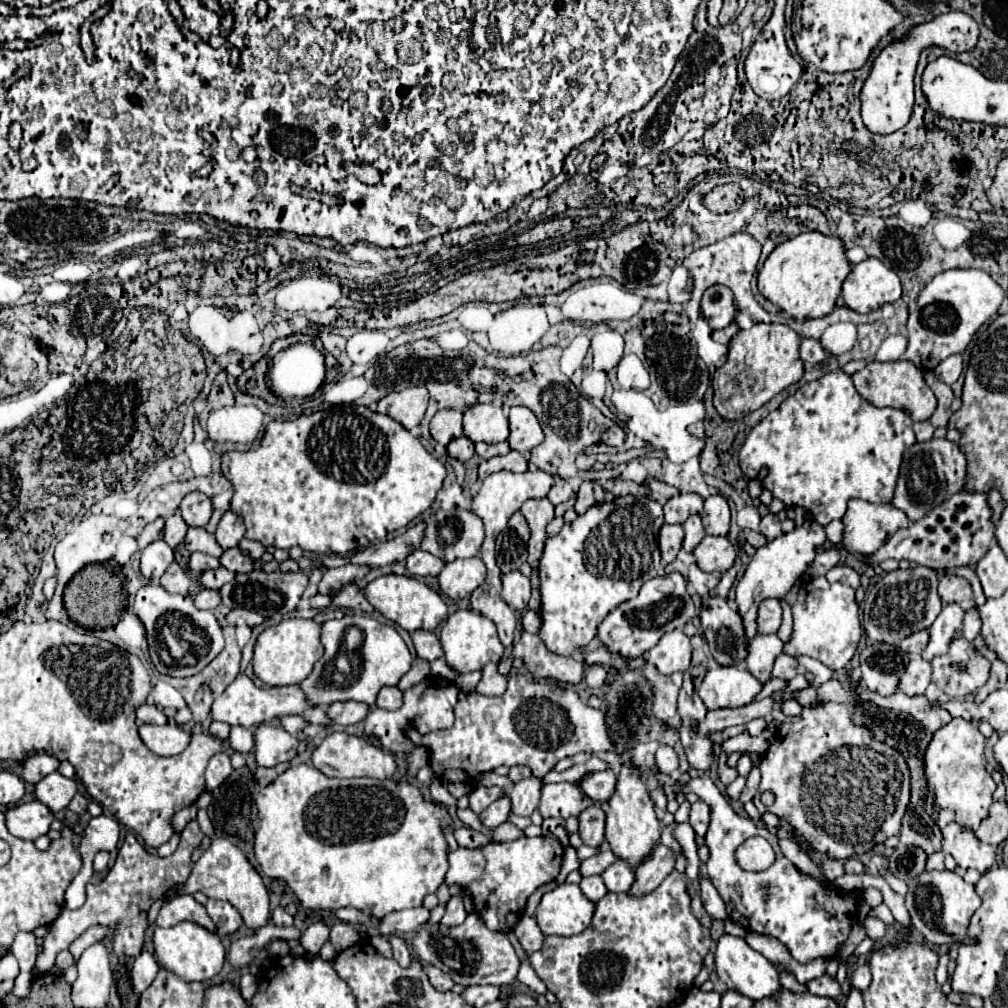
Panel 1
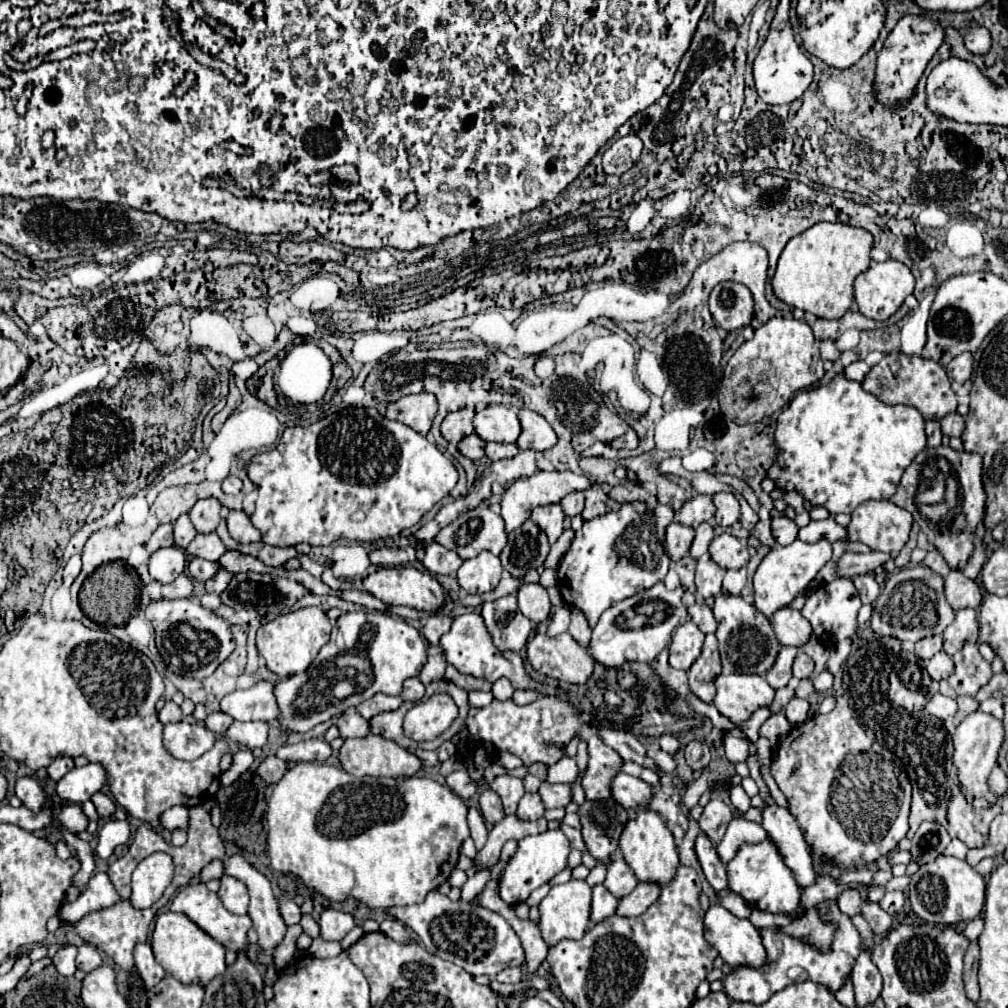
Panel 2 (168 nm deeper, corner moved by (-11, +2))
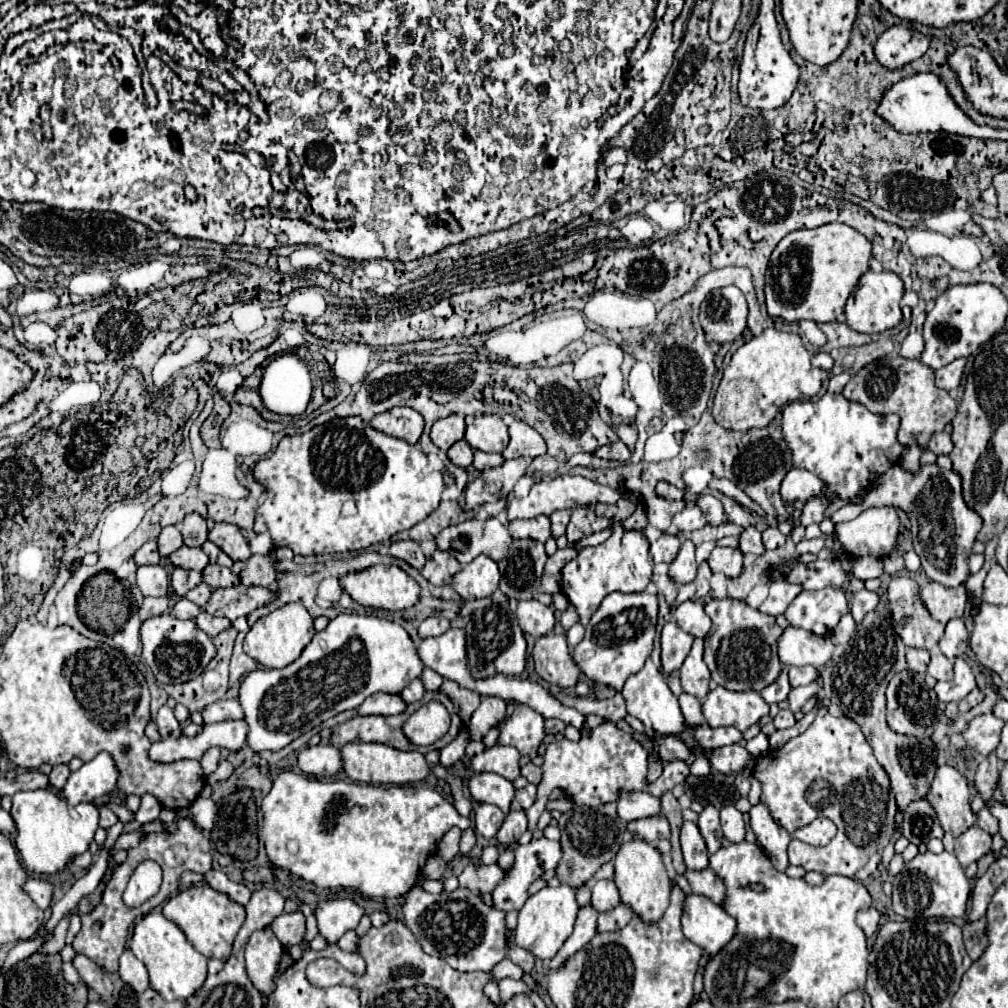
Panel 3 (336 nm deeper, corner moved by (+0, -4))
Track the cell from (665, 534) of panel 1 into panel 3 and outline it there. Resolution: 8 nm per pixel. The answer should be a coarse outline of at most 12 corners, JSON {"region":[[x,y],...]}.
{"region":[[662,534],[650,544],[654,562],[670,564],[680,548],[680,540]]}

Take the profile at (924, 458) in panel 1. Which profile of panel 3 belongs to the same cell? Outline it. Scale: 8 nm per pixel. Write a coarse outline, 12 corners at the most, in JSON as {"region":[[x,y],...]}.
{"region":[[894,464],[838,524],[872,506],[910,514],[926,576],[956,588],[982,526],[954,470]]}

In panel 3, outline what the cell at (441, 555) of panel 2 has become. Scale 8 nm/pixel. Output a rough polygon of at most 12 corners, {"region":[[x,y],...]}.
{"region":[[450,552],[428,556],[422,576],[436,586],[452,582],[462,564]]}

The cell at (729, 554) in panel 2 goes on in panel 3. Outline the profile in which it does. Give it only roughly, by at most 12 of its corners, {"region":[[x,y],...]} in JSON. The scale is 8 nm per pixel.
{"region":[[714,548],[708,564],[728,578],[742,574],[738,548]]}

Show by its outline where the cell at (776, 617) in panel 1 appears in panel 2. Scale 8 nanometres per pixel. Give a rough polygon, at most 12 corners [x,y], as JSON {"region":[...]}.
{"region":[[779,608],[771,626],[783,646],[801,646],[811,624],[793,608]]}

